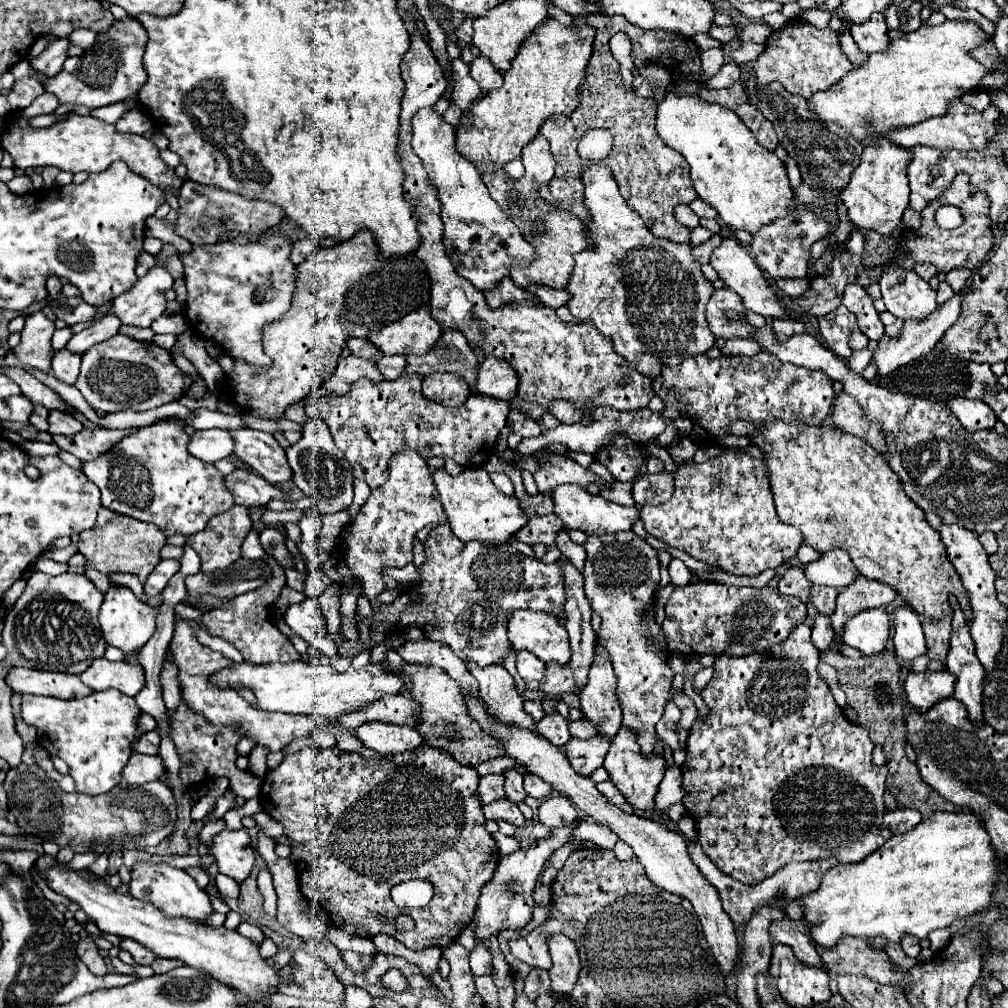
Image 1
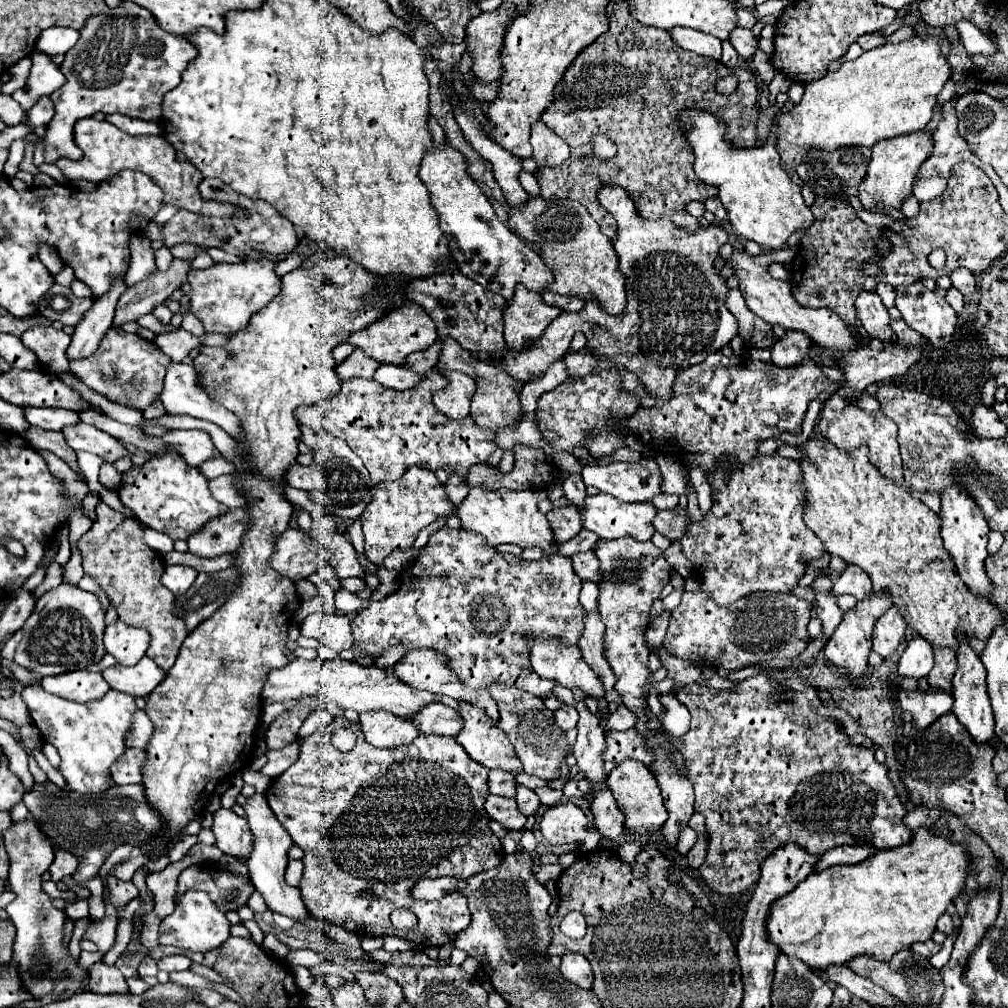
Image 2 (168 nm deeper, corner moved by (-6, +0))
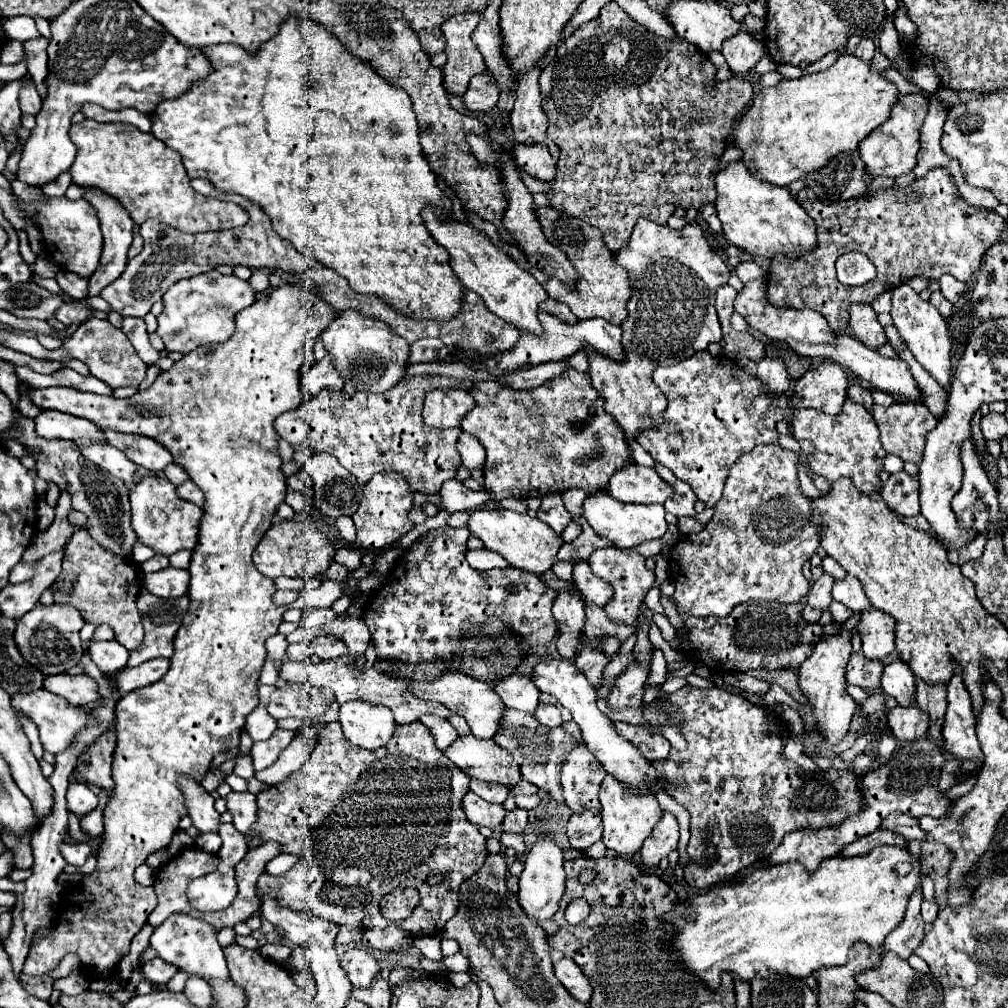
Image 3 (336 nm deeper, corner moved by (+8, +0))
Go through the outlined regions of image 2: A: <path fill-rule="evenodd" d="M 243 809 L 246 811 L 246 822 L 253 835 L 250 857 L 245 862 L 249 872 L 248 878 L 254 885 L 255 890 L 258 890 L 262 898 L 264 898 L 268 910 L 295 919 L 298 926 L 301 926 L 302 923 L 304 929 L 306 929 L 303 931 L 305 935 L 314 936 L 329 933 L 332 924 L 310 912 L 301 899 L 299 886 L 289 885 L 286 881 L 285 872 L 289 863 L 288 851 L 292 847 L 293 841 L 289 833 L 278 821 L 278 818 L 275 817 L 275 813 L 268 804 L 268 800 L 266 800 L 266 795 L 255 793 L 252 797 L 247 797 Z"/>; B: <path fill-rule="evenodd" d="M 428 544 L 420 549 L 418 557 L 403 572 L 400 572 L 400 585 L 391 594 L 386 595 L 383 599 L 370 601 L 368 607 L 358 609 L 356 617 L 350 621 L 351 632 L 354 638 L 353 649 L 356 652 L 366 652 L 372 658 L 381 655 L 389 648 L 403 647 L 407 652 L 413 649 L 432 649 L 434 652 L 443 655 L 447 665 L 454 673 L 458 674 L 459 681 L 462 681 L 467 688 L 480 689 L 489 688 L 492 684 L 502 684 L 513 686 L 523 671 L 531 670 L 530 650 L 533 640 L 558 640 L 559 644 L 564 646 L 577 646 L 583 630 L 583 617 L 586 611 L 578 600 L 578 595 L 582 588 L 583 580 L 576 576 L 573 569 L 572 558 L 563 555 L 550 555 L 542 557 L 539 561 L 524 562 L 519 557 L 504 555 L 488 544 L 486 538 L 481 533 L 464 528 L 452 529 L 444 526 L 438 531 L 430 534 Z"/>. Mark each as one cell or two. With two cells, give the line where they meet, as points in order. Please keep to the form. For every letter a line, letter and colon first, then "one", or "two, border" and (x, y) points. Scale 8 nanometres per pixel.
A: one
B: one

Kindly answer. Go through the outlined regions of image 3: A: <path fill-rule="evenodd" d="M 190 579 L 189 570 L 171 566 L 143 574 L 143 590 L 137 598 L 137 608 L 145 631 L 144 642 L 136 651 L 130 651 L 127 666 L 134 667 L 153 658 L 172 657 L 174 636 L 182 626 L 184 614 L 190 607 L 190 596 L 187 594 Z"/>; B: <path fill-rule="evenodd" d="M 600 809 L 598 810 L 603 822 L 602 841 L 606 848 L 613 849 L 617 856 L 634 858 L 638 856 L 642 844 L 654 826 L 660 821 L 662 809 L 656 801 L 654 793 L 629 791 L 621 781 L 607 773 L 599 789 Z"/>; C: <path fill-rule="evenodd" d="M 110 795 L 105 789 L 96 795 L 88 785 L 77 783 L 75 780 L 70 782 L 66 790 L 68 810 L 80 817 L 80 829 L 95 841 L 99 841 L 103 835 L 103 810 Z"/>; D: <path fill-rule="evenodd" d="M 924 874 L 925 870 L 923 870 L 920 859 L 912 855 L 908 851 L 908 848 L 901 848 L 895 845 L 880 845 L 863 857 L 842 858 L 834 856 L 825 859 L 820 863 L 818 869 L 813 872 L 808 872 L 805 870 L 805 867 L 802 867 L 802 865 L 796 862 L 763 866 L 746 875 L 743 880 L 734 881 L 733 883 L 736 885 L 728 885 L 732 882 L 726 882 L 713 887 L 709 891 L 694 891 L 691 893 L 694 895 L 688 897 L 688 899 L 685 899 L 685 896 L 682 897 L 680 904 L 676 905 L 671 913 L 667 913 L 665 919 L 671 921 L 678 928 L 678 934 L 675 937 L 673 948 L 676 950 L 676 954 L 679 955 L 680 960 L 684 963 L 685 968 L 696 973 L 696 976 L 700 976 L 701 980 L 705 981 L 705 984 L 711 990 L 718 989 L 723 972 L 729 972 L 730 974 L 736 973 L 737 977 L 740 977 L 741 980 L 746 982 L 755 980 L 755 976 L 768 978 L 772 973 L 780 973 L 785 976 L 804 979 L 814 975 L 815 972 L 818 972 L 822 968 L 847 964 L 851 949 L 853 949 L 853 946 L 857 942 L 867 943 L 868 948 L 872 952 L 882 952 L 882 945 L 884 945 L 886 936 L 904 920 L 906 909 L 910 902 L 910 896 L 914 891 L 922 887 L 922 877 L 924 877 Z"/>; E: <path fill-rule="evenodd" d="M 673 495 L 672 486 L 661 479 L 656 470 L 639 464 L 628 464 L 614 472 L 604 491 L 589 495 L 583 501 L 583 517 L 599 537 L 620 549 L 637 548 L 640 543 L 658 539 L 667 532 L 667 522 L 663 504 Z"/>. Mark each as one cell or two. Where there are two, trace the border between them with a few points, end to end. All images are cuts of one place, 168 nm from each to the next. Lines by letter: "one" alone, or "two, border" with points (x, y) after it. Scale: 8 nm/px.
A: two, border (143, 590), (147, 589), (161, 597), (186, 594)
B: one
C: two, border (97, 795), (98, 803), (95, 807), (88, 813), (79, 816)
D: one
E: two, border (603, 491), (625, 503), (662, 504)

